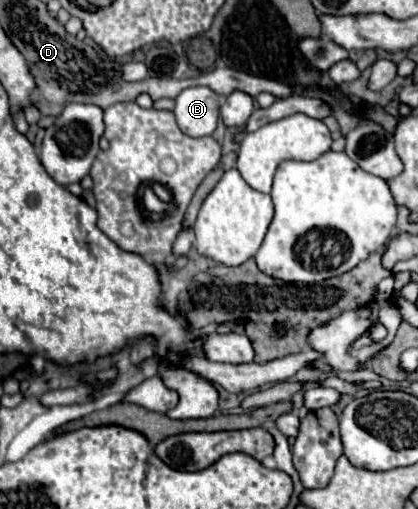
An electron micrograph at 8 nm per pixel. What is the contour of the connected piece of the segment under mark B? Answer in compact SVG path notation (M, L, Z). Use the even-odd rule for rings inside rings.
M188 87L176 97L176 121L190 137L212 135L218 121L218 95L210 87Z

